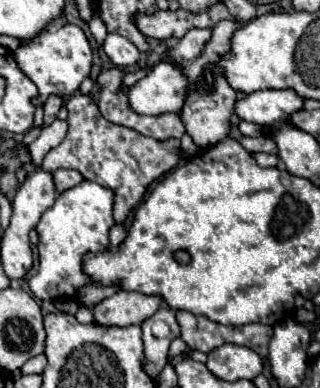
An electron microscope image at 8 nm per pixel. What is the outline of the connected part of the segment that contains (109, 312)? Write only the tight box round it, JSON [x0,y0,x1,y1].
[92,291,164,327]

